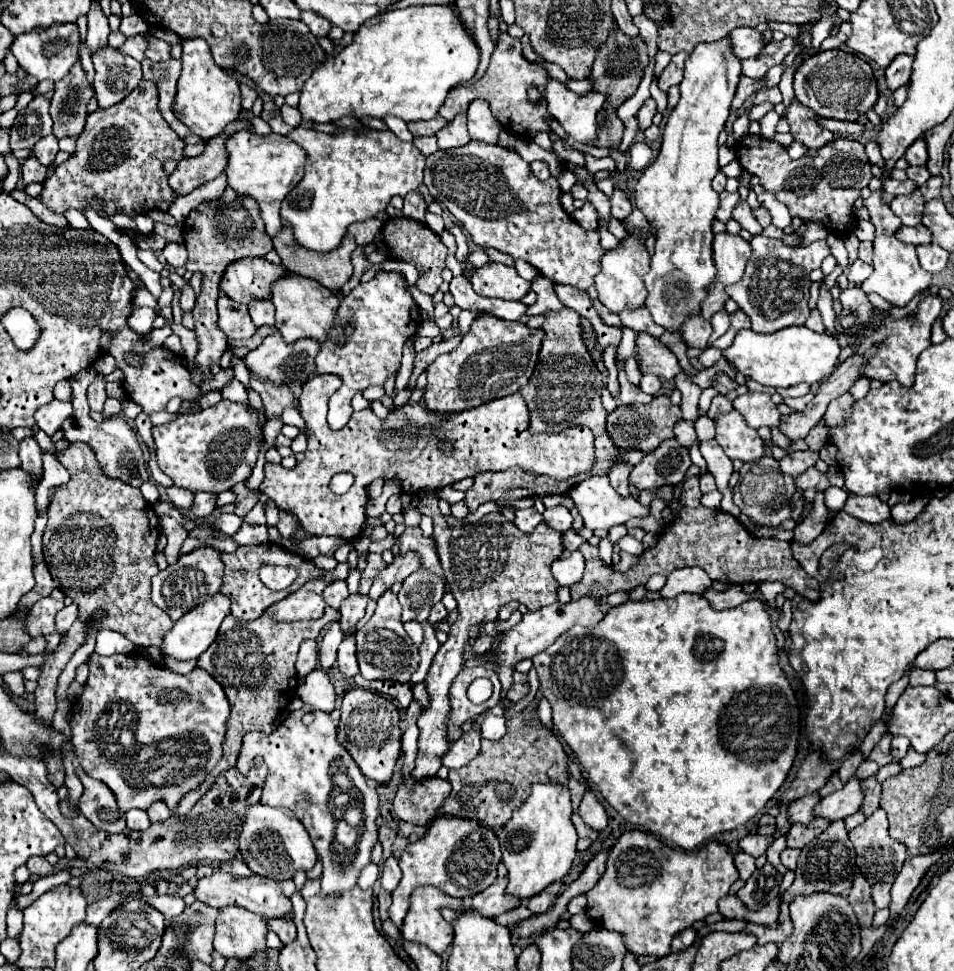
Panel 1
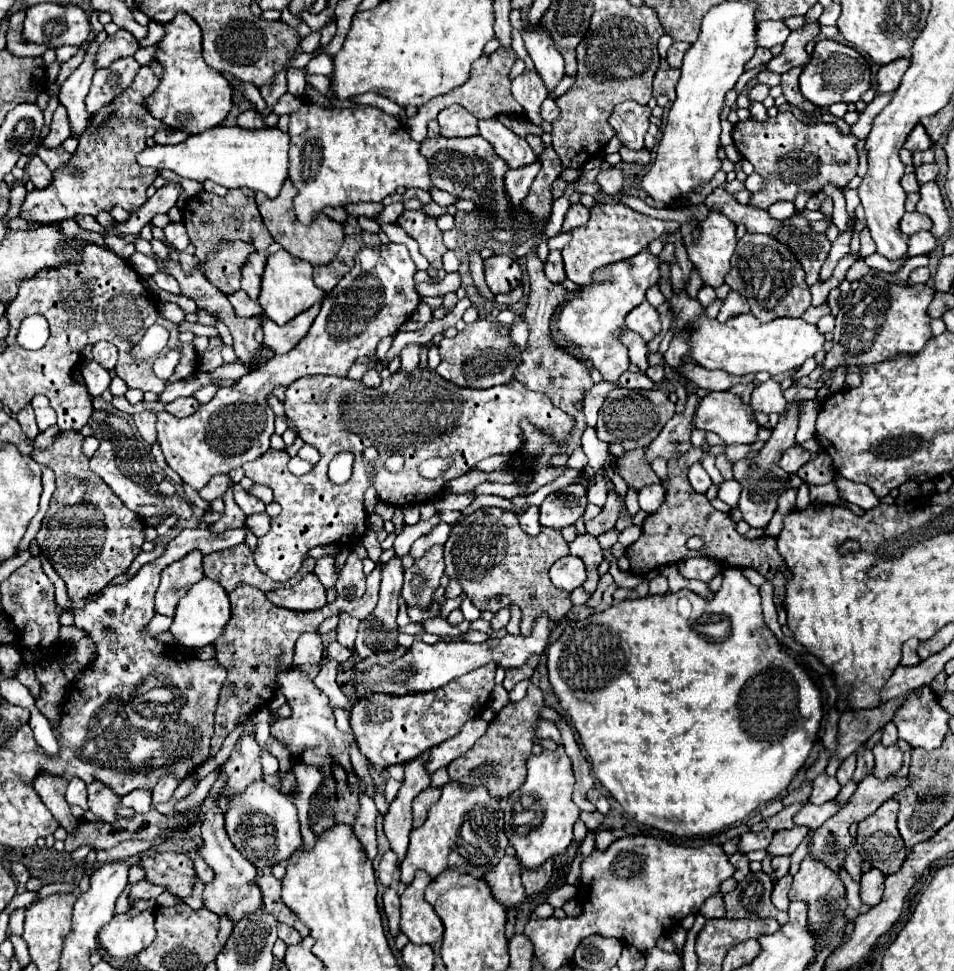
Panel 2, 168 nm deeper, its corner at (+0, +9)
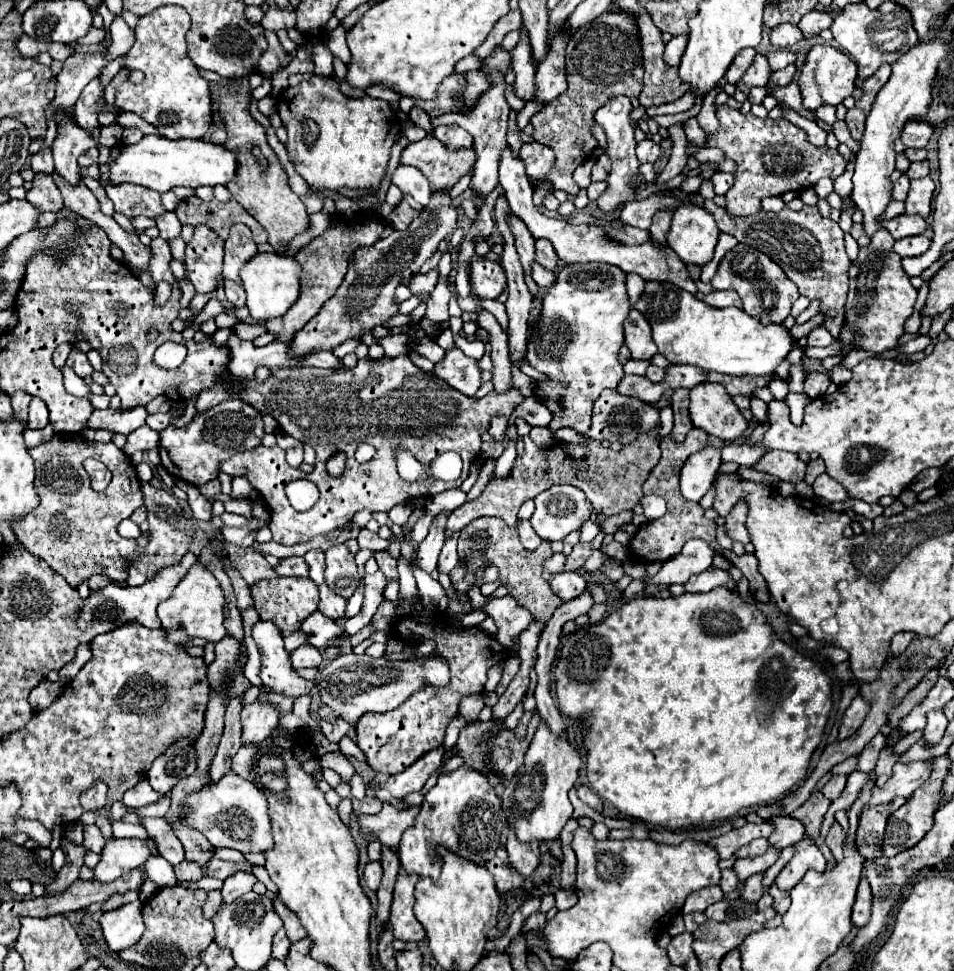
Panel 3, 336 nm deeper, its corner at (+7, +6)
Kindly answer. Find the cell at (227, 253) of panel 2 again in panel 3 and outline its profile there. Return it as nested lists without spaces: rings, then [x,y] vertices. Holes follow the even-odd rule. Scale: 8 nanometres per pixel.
[[[198,225],[192,241],[186,245],[186,277],[198,293],[214,293],[218,289],[218,275],[222,273],[224,239],[210,227]]]

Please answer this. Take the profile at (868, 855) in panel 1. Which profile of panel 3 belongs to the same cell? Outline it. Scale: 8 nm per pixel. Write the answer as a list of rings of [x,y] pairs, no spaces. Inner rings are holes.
[[[898,797],[882,807],[872,807],[860,815],[860,825],[858,825],[858,833],[856,833],[856,849],[860,851],[860,855],[864,855],[866,861],[882,855],[880,843],[882,843],[882,835],[886,829],[886,821],[888,821],[890,813],[896,811],[904,803],[906,803],[906,799]]]

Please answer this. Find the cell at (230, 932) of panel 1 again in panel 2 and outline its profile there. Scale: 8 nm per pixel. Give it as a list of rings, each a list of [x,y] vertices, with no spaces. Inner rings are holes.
[[[227,774],[217,778],[217,782],[211,786],[201,806],[205,810],[205,816],[201,822],[201,836],[205,840],[205,846],[199,852],[205,858],[205,862],[215,870],[215,880],[205,886],[203,904],[217,916],[229,916],[233,922],[237,922],[239,918],[247,916],[247,912],[255,912],[255,908],[259,908],[261,890],[255,884],[257,868],[235,850],[235,846],[225,834],[225,828],[223,828],[223,788],[225,786],[227,786]]]

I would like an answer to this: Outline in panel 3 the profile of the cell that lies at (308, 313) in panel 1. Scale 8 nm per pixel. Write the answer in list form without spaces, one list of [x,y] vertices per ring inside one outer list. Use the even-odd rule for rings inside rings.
[[[258,253],[254,259],[250,259],[244,265],[240,277],[248,295],[246,307],[250,309],[250,315],[256,321],[282,317],[292,307],[292,303],[296,303],[296,299],[300,297],[300,263],[296,263],[296,259],[290,255]]]

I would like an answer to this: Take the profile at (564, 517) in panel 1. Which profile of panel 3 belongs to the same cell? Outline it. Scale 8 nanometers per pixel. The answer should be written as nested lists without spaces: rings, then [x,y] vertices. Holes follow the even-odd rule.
[[[572,485],[550,487],[550,489],[542,491],[540,495],[536,495],[534,503],[536,503],[536,511],[530,517],[530,523],[532,523],[534,531],[542,539],[548,539],[548,541],[562,541],[568,533],[580,529],[582,523],[592,515],[592,503],[586,499],[584,491],[580,491]]]

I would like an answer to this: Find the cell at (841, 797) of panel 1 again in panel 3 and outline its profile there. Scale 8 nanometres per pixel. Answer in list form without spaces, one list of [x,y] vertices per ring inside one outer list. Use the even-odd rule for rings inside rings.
[[[790,815],[786,817],[776,817],[772,819],[776,823],[776,831],[770,835],[768,843],[778,847],[778,849],[784,849],[792,843],[798,843],[804,835],[804,825],[798,821],[798,819],[792,819]]]

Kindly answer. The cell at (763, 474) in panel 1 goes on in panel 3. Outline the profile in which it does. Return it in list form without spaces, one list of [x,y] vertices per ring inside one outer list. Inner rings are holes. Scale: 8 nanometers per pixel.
[[[738,499],[734,509],[726,517],[728,535],[734,541],[740,541],[744,545],[750,543],[750,535],[748,535],[748,529],[746,529],[746,517],[748,517],[748,503],[746,503],[746,499]]]

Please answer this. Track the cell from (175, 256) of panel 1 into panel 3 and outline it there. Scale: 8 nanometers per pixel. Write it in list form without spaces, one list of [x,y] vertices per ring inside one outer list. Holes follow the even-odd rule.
[[[166,213],[166,215],[156,217],[156,227],[160,229],[160,237],[166,241],[180,237],[180,231],[182,231],[182,225],[174,213]]]

